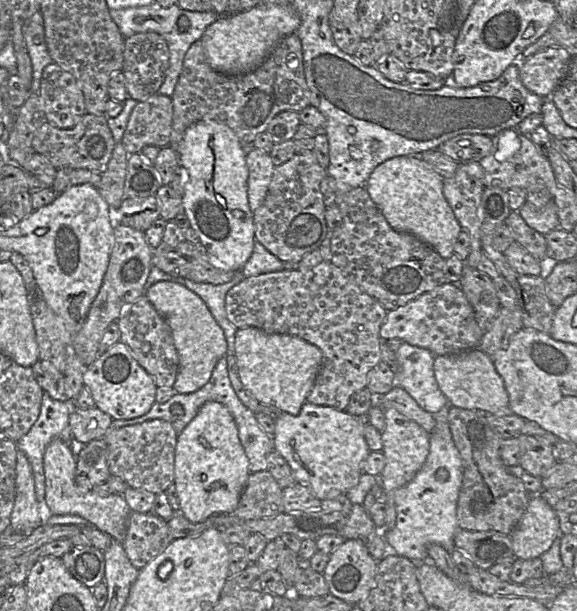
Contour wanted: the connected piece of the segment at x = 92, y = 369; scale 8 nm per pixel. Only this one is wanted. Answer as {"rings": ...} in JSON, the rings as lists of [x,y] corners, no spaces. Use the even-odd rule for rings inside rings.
{"rings":[[[120,341],[88,366],[83,375],[83,385],[91,392],[95,407],[113,420],[130,420],[143,416],[156,401],[157,386],[153,378],[133,358],[129,348]]]}

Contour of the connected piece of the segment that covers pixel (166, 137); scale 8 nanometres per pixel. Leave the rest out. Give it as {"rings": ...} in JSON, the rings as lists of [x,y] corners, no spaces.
{"rings":[[[156,93],[135,105],[121,142],[129,155],[146,146],[169,146],[172,122],[172,97]]]}

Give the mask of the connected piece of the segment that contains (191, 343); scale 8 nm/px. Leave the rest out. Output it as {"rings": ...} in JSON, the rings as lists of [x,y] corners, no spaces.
{"rings":[[[159,281],[145,291],[145,296],[165,320],[176,348],[179,369],[173,388],[178,394],[190,394],[208,383],[218,361],[227,354],[227,340],[206,303],[185,286]]]}

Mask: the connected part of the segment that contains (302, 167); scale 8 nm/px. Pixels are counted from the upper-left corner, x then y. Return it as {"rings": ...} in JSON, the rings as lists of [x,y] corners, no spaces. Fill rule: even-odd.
{"rings":[[[313,150],[296,153],[289,161],[275,167],[266,198],[254,212],[255,239],[285,264],[298,265],[303,257],[320,248],[327,235],[326,199],[320,189],[326,175],[327,168],[319,164]]]}

